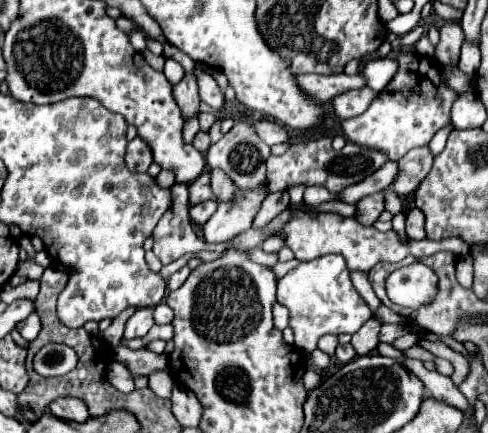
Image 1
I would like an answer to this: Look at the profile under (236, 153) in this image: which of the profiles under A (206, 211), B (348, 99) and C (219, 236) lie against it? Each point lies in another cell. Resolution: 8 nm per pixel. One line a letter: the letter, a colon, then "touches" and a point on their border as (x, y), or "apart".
A: apart
B: apart
C: touches (257, 188)

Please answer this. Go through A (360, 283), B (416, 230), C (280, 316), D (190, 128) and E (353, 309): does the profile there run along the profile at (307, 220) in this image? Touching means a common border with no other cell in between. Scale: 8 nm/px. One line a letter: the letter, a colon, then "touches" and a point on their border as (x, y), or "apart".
A: touches (360, 269)
B: touches (415, 238)
C: apart
D: apart
E: touches (330, 253)

